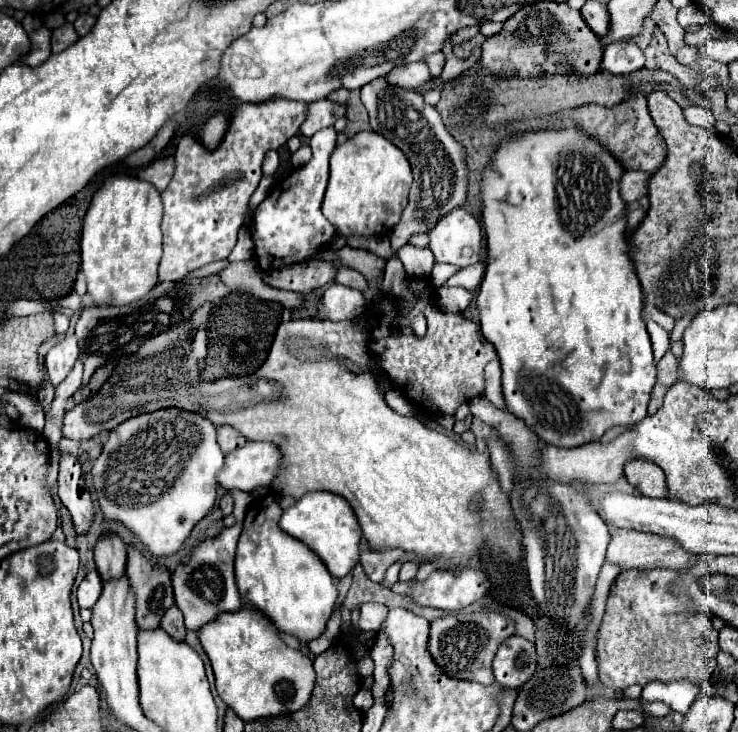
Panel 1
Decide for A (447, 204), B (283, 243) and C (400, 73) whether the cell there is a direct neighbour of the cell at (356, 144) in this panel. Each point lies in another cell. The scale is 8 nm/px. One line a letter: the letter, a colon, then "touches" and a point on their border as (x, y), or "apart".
A: touches (411, 171)
B: touches (324, 193)
C: apart

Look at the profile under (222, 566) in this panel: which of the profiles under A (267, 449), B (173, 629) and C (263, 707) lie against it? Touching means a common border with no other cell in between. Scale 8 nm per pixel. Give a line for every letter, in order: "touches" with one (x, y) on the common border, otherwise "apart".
A: touches (240, 490)
B: touches (182, 614)
C: touches (218, 615)

